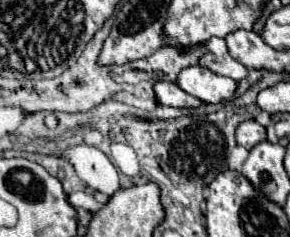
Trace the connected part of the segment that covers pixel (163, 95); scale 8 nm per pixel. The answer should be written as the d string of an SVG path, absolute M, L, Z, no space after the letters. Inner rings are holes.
M157 82L155 84L155 94L157 94L157 100L163 104L163 106L175 106L175 108L197 108L201 106L203 102L197 100L195 96L189 96L187 92L183 92L177 84L173 82Z

